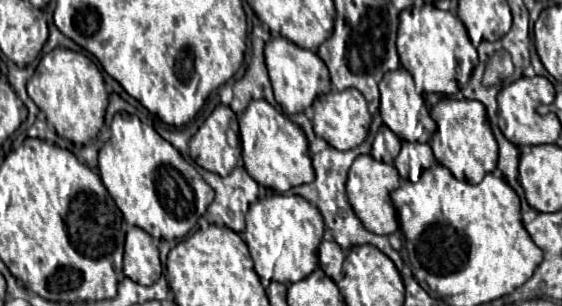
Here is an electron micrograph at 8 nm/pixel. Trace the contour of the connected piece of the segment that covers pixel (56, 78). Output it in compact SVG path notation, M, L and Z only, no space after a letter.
M57 47L43 55L33 77L27 83L27 93L33 103L47 115L47 121L55 127L57 135L69 139L75 145L83 145L97 137L103 127L109 94L97 65L83 53Z

